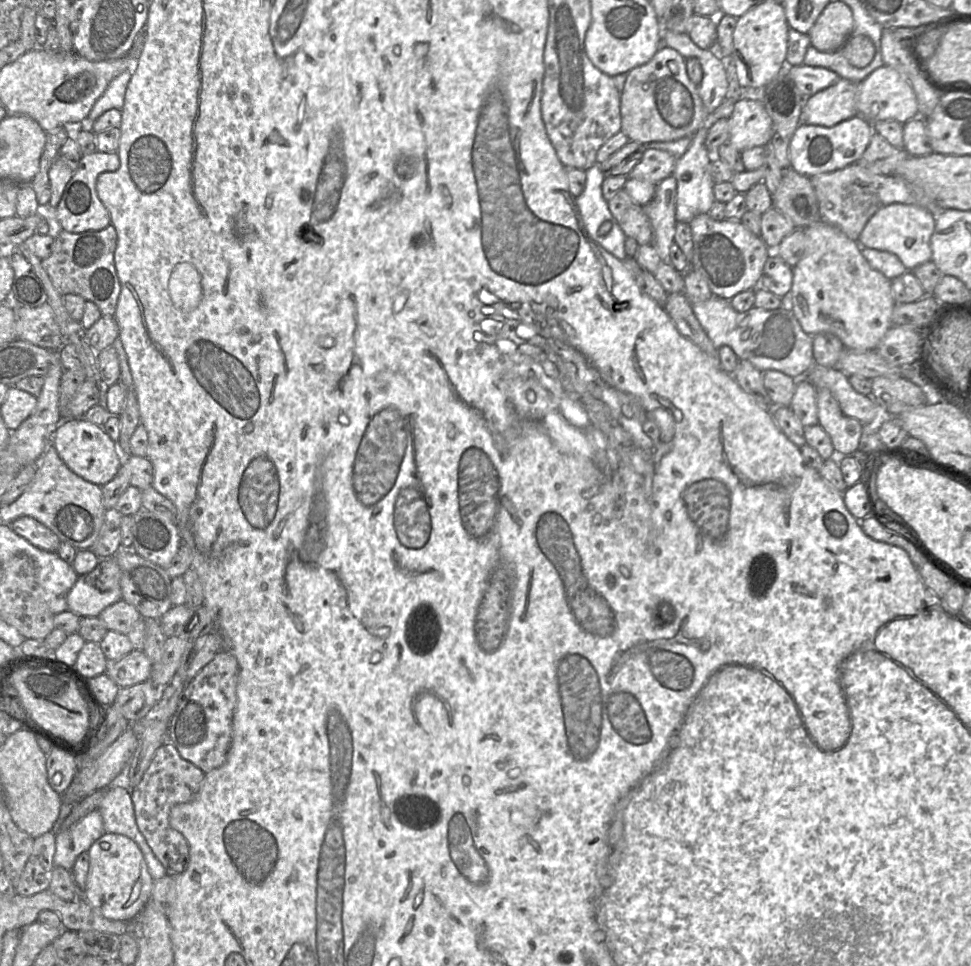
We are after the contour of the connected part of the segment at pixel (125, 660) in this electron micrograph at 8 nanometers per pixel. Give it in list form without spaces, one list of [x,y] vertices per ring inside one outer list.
[[[132,650],[125,657],[108,661],[107,674],[120,688],[149,681],[152,662],[143,650]]]

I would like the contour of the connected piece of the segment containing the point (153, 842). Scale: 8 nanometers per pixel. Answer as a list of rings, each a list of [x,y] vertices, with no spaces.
[[[166,741],[157,749],[139,784],[131,790],[137,826],[171,877],[177,877],[187,869],[190,849],[186,838],[170,825],[170,811],[175,805],[192,800],[200,790],[205,776],[200,768],[185,760],[176,747]]]

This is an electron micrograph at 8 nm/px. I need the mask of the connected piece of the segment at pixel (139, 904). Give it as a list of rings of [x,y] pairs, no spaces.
[[[105,833],[87,853],[90,866],[83,897],[105,918],[131,921],[151,900],[154,883],[141,849],[125,835]]]

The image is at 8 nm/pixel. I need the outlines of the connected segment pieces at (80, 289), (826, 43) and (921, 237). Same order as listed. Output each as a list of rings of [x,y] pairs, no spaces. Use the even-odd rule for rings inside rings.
[[[112,224],[99,231],[81,233],[61,229],[54,238],[50,256],[42,260],[42,265],[62,295],[78,294],[86,301],[94,302],[102,315],[114,316],[121,292],[114,262],[116,246],[117,232]]]
[[[830,1],[809,31],[810,45],[819,51],[835,52],[851,36],[853,14],[842,1]]]
[[[893,203],[879,209],[867,222],[858,242],[871,248],[895,254],[907,271],[931,260],[930,238],[936,222],[935,212],[916,205]]]

